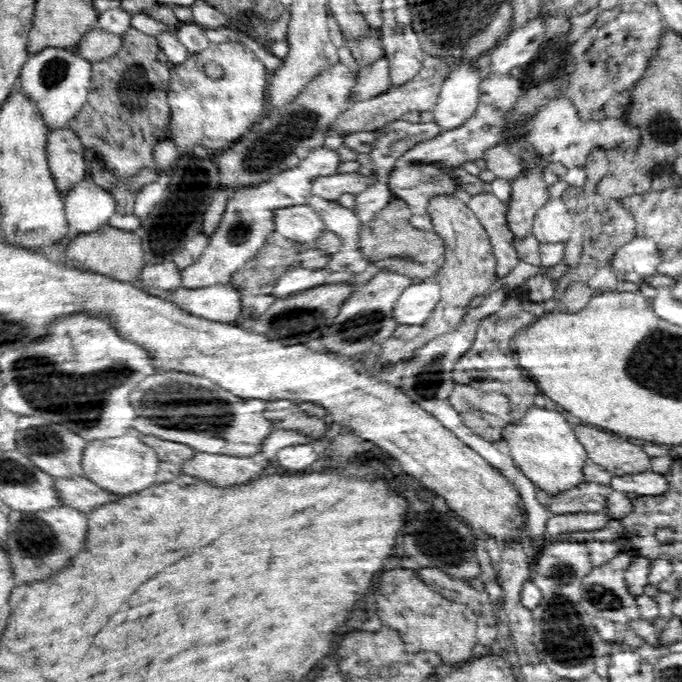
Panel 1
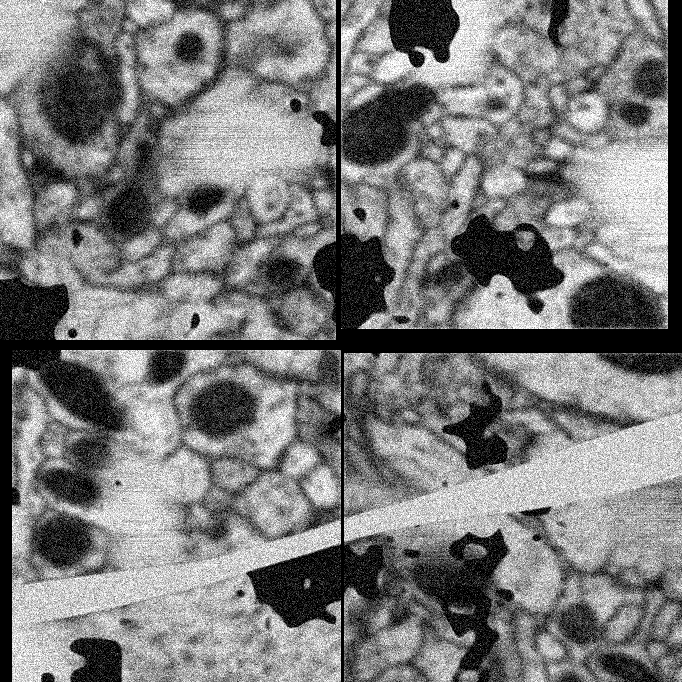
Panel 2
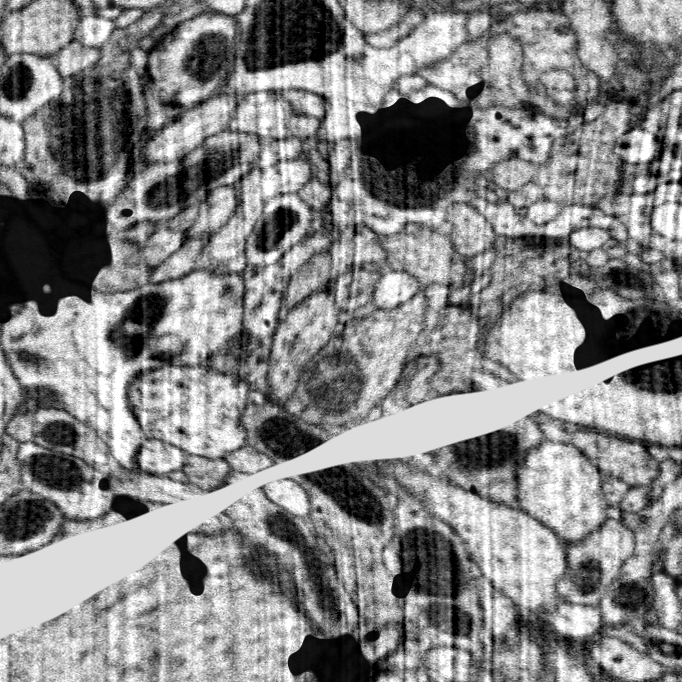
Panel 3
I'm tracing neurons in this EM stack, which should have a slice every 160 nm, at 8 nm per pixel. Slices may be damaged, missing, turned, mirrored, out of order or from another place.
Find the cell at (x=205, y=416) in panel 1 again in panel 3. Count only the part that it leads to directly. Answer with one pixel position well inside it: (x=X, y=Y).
(x=199, y=417)

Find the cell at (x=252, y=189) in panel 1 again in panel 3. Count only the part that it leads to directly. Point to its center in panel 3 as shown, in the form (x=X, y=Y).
(x=217, y=210)

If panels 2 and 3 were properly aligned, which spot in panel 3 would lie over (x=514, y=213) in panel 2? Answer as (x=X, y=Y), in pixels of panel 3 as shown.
(x=553, y=239)

